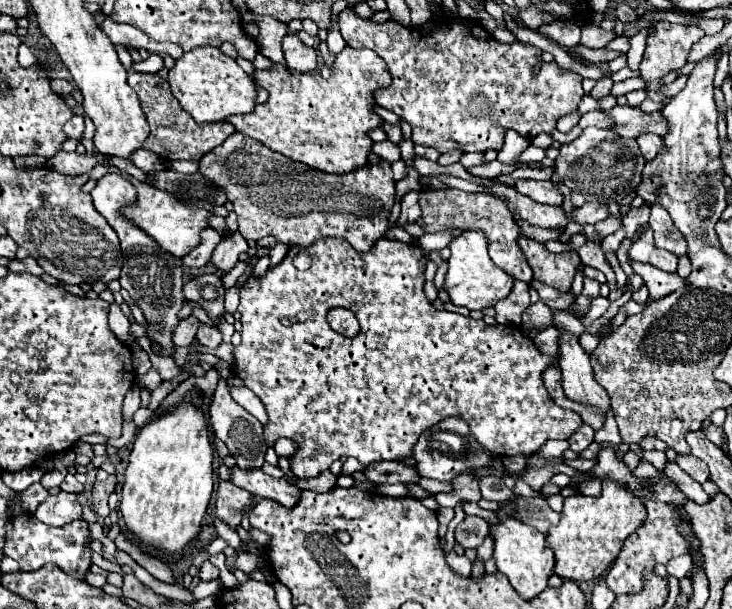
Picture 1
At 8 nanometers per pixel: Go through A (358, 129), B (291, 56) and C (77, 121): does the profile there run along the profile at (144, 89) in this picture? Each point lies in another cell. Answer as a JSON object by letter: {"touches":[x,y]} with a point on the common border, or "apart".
{"A":{"touches":[232,124]},"B":"apart","C":"apart"}

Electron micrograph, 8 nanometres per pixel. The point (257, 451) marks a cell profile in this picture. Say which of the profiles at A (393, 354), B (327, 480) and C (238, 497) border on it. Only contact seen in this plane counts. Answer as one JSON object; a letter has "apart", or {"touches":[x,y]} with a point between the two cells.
{"A":{"touches":[263,437]},"B":"apart","C":"apart"}

